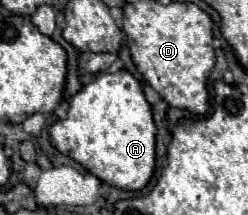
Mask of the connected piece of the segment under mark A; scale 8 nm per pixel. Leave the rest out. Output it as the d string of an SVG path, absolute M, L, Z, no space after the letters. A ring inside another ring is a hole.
M128 70L96 74L84 84L72 96L66 120L60 120L50 128L50 140L62 154L74 158L102 182L116 188L140 190L154 174L156 126L152 108L140 80Z

